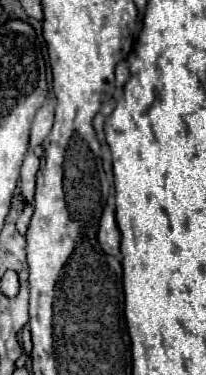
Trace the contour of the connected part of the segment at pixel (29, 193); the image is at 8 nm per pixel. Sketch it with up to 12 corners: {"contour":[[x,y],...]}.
{"contour":[[30,151],[20,169],[20,191],[34,203],[38,157]]}

